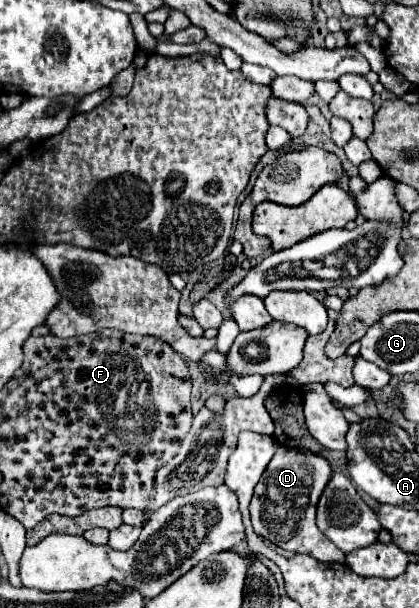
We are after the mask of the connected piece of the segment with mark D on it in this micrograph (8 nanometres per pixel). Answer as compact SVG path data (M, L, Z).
M279 447L273 455L273 461L265 469L265 475L261 475L249 505L255 533L291 553L311 555L321 563L345 563L345 553L325 539L315 525L315 507L325 483L329 481L329 475L331 465L323 455Z

